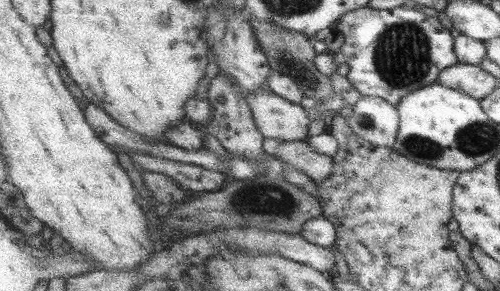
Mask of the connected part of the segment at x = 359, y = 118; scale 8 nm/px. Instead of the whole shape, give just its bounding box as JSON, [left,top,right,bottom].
[351,96,400,147]

